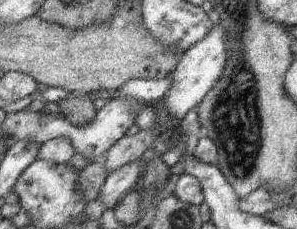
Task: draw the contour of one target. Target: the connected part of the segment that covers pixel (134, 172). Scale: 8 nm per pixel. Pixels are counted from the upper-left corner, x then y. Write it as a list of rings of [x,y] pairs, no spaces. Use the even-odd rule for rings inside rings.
[[[139,160],[124,164],[120,169],[108,174],[98,194],[98,197],[103,200],[106,209],[113,209],[118,200],[121,200],[128,191],[134,189],[135,184],[137,184],[142,175],[142,162],[143,160]]]

